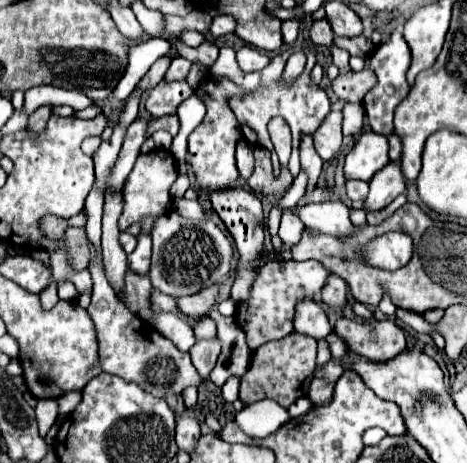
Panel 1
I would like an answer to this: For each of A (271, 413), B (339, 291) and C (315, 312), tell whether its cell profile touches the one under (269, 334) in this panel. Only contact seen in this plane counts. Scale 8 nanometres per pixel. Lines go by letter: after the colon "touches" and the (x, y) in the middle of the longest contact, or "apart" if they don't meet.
A: apart
B: touches (323, 287)
C: touches (295, 305)

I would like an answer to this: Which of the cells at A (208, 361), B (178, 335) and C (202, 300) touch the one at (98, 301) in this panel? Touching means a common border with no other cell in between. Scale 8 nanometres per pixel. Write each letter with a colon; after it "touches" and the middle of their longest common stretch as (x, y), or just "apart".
A: touches (194, 366)
B: touches (170, 339)
C: apart

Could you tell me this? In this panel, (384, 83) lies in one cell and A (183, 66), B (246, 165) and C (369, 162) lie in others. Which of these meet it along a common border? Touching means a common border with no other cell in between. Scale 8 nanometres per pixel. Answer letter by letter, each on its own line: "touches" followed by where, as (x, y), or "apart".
A: apart
B: apart
C: touches (377, 132)

